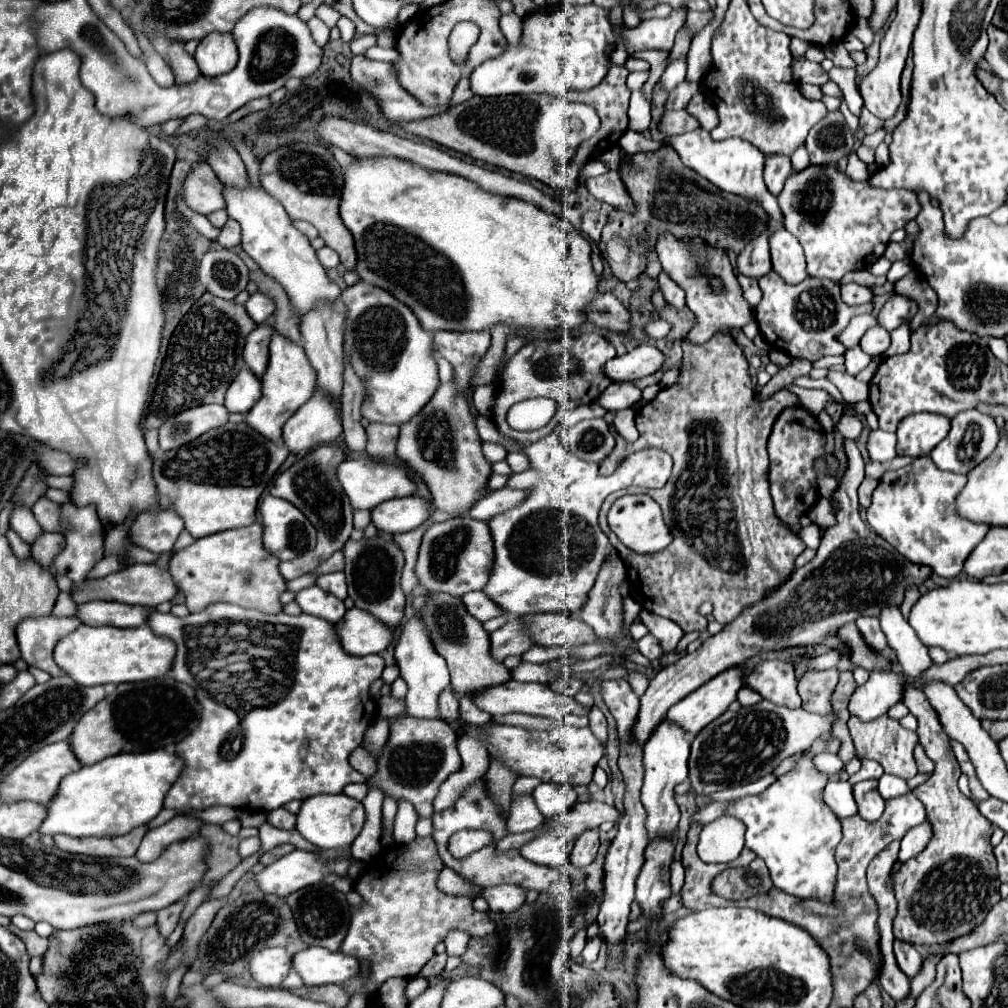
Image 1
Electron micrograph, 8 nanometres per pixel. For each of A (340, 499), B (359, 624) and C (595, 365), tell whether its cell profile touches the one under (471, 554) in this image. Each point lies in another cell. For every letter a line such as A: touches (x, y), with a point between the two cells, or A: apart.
A: apart
B: apart
C: apart

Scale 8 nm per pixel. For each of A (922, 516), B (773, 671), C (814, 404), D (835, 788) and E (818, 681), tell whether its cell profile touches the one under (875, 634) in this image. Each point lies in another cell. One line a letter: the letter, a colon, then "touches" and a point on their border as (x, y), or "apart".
A: apart
B: apart
C: apart
D: apart
E: apart

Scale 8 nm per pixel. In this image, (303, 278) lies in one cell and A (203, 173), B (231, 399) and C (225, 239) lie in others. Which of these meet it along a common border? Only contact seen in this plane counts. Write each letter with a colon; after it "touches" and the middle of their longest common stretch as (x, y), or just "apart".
A: touches (224, 197)
B: apart
C: touches (240, 229)

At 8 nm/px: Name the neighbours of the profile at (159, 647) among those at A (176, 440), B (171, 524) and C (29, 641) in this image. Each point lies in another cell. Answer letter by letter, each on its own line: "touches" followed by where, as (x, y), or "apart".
A: apart
B: apart
C: touches (54, 648)

